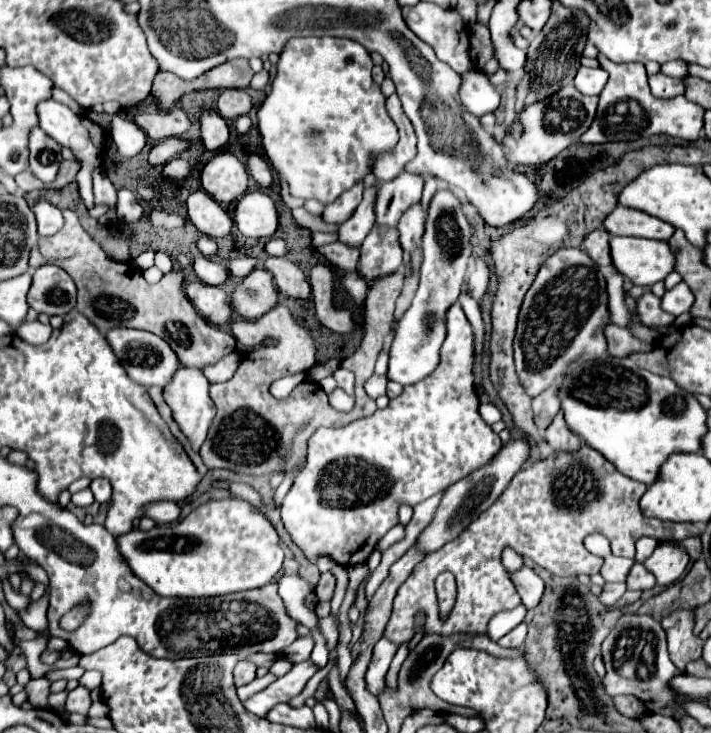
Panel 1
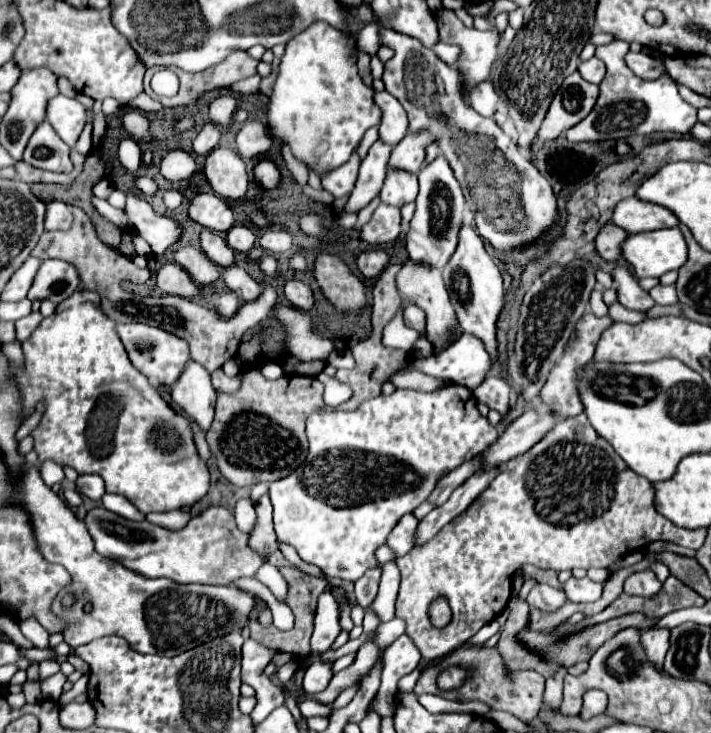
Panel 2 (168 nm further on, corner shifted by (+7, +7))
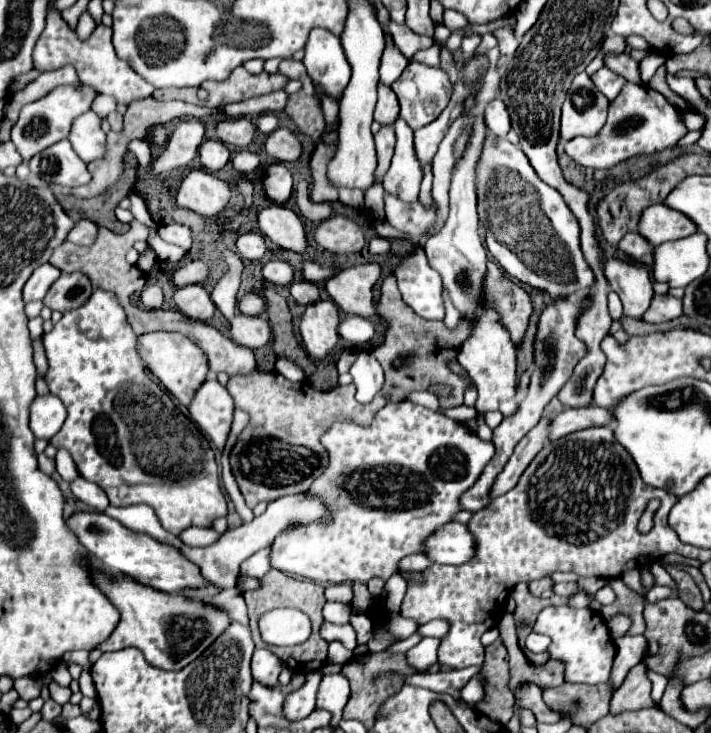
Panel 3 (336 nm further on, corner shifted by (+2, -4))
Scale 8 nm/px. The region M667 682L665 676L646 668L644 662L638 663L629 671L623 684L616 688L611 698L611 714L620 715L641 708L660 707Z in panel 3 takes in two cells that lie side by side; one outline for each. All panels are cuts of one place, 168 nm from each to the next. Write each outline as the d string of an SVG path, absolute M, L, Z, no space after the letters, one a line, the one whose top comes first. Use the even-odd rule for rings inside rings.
M644 662L638 663L629 671L623 684L616 688L610 704L612 715L656 706L651 699L652 683L647 676L647 669Z
M647 669L647 676L652 683L651 699L654 700L657 707L660 707L660 701L664 694L665 688L667 688L667 678L660 673L654 672L651 669Z

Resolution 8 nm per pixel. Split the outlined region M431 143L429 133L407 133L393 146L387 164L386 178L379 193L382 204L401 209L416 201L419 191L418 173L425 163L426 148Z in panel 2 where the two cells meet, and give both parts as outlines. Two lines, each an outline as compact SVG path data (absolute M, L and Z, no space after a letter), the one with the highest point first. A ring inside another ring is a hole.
M407 133L402 141L393 146L387 169L403 169L418 175L425 163L426 148L431 143L429 133Z
M389 169L379 193L382 204L401 209L416 201L419 191L418 176L403 169Z

